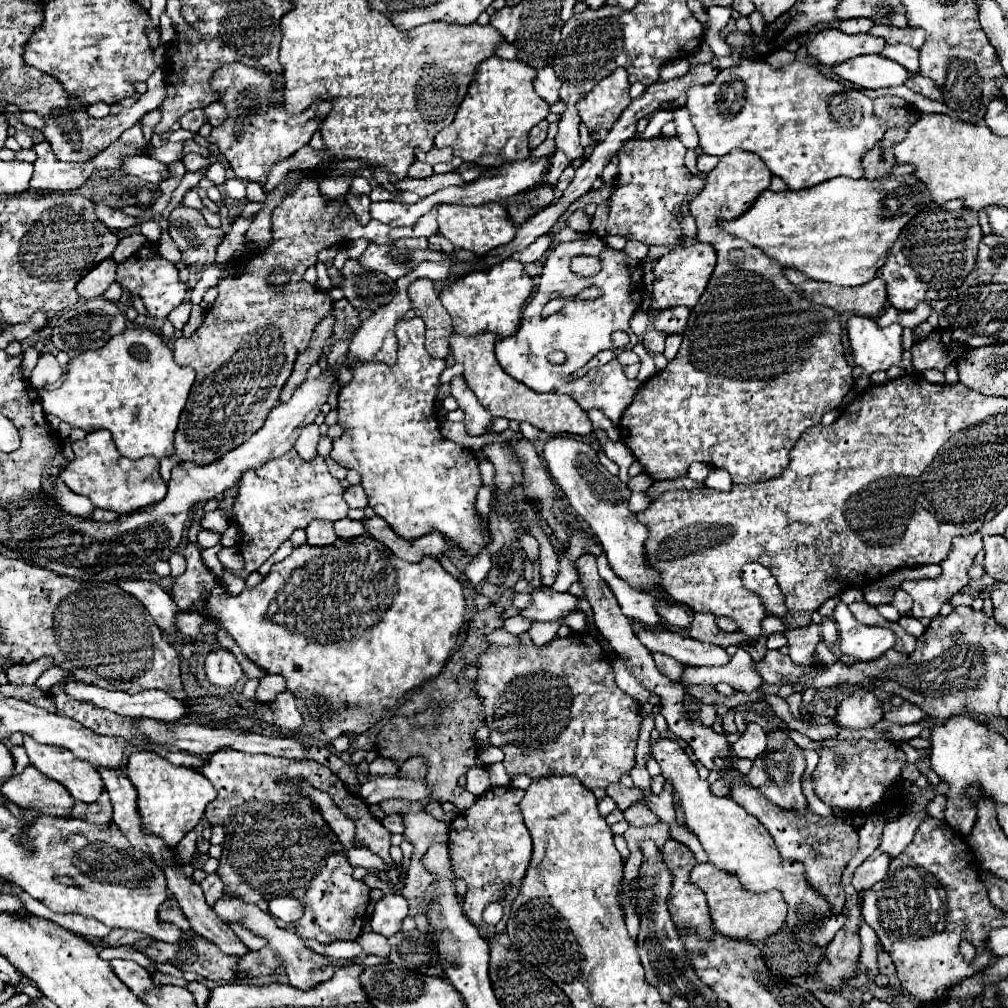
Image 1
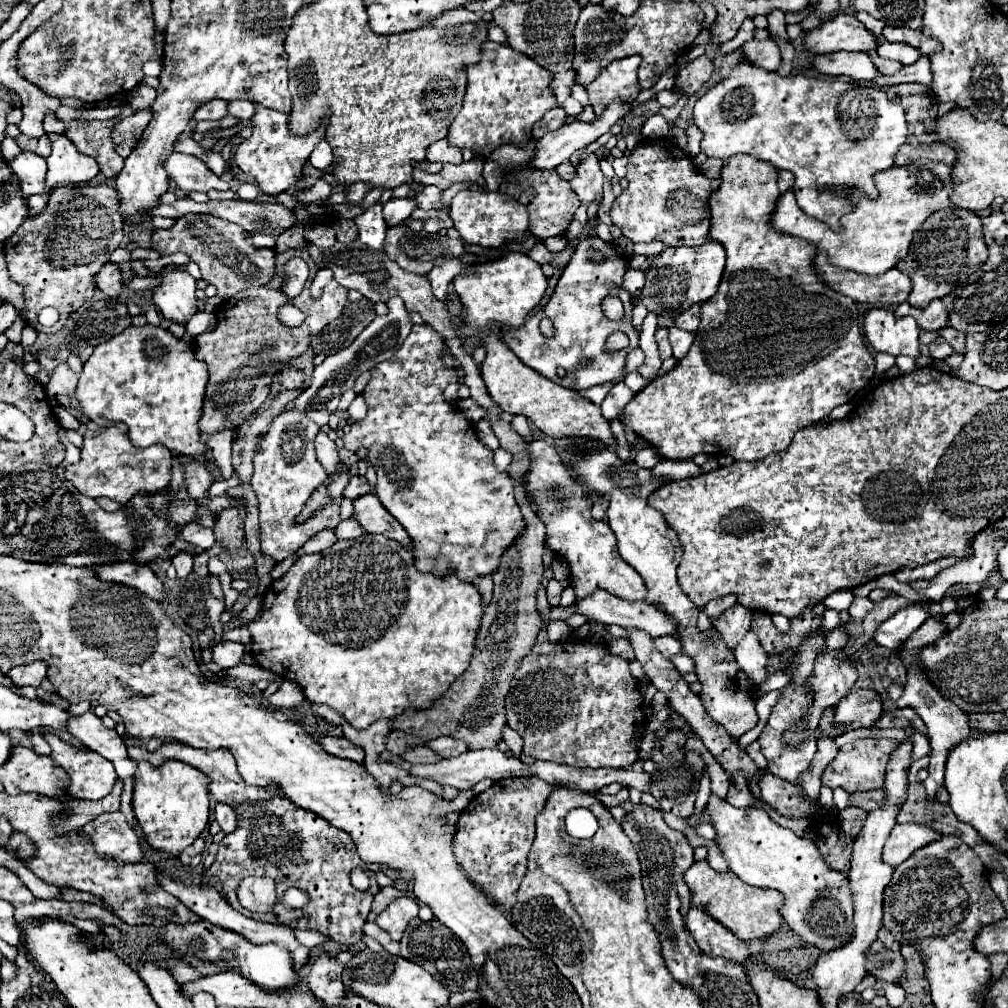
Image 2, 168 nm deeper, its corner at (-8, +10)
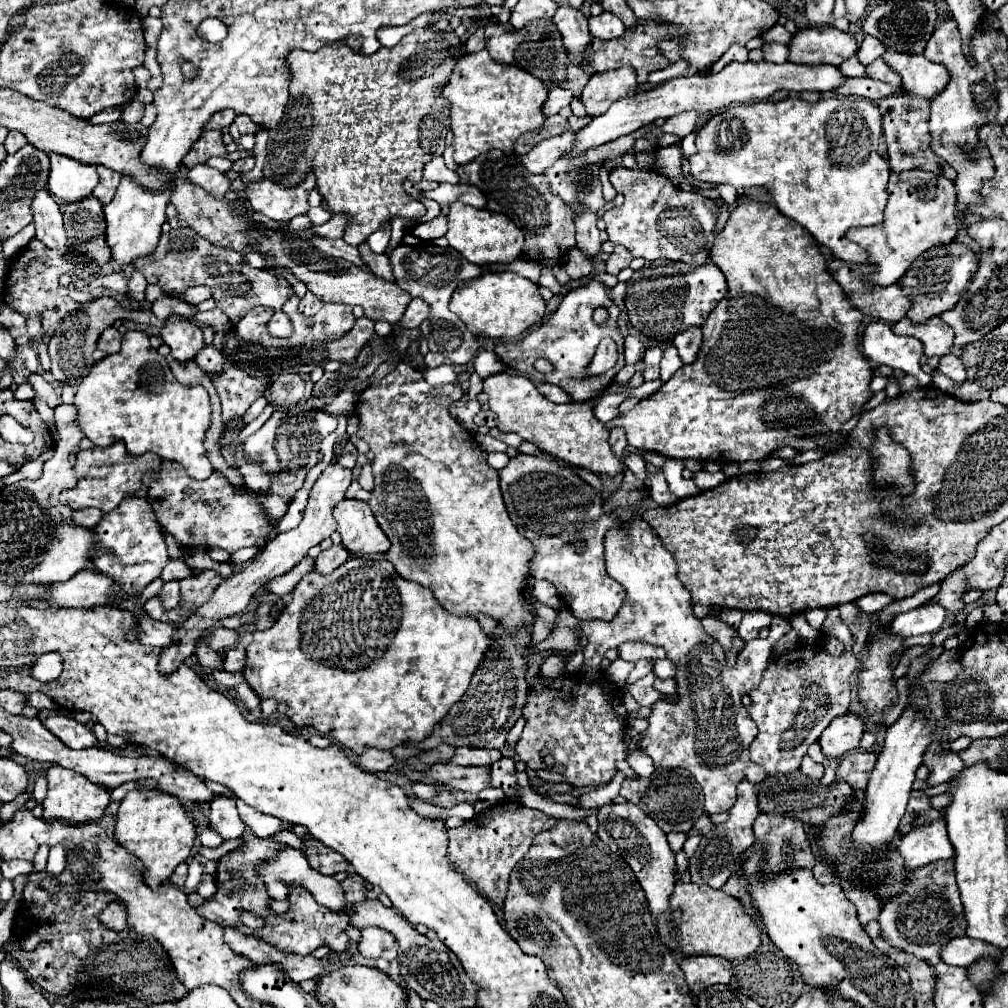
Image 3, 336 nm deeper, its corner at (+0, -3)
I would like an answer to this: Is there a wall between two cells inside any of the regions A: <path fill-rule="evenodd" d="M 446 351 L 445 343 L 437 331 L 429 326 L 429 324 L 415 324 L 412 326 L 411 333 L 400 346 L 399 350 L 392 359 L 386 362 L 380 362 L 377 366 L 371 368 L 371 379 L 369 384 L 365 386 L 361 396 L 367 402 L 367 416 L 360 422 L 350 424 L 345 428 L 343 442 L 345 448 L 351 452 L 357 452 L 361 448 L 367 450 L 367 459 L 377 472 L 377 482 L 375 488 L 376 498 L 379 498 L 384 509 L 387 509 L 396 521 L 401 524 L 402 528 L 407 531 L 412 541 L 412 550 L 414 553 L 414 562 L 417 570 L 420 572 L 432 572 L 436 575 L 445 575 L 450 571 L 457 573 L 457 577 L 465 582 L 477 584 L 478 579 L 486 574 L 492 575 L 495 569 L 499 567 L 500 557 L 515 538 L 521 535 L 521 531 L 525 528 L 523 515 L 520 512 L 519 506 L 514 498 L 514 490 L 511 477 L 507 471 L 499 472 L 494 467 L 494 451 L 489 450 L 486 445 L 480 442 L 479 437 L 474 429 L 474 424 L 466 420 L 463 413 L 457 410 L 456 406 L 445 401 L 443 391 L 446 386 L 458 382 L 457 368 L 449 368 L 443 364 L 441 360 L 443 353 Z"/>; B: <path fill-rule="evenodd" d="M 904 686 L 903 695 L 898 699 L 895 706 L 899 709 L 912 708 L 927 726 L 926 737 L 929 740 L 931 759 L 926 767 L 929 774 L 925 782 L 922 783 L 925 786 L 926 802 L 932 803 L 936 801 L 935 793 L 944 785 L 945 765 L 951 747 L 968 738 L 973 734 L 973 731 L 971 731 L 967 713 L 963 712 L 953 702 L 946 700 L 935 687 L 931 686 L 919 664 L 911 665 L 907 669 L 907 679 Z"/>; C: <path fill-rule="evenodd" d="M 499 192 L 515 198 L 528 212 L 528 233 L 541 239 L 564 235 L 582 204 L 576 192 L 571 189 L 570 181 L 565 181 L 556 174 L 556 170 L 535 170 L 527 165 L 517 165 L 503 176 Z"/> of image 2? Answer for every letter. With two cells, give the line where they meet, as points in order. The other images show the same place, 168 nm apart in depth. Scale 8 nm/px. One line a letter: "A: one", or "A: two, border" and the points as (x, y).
A: one
B: one
C: one

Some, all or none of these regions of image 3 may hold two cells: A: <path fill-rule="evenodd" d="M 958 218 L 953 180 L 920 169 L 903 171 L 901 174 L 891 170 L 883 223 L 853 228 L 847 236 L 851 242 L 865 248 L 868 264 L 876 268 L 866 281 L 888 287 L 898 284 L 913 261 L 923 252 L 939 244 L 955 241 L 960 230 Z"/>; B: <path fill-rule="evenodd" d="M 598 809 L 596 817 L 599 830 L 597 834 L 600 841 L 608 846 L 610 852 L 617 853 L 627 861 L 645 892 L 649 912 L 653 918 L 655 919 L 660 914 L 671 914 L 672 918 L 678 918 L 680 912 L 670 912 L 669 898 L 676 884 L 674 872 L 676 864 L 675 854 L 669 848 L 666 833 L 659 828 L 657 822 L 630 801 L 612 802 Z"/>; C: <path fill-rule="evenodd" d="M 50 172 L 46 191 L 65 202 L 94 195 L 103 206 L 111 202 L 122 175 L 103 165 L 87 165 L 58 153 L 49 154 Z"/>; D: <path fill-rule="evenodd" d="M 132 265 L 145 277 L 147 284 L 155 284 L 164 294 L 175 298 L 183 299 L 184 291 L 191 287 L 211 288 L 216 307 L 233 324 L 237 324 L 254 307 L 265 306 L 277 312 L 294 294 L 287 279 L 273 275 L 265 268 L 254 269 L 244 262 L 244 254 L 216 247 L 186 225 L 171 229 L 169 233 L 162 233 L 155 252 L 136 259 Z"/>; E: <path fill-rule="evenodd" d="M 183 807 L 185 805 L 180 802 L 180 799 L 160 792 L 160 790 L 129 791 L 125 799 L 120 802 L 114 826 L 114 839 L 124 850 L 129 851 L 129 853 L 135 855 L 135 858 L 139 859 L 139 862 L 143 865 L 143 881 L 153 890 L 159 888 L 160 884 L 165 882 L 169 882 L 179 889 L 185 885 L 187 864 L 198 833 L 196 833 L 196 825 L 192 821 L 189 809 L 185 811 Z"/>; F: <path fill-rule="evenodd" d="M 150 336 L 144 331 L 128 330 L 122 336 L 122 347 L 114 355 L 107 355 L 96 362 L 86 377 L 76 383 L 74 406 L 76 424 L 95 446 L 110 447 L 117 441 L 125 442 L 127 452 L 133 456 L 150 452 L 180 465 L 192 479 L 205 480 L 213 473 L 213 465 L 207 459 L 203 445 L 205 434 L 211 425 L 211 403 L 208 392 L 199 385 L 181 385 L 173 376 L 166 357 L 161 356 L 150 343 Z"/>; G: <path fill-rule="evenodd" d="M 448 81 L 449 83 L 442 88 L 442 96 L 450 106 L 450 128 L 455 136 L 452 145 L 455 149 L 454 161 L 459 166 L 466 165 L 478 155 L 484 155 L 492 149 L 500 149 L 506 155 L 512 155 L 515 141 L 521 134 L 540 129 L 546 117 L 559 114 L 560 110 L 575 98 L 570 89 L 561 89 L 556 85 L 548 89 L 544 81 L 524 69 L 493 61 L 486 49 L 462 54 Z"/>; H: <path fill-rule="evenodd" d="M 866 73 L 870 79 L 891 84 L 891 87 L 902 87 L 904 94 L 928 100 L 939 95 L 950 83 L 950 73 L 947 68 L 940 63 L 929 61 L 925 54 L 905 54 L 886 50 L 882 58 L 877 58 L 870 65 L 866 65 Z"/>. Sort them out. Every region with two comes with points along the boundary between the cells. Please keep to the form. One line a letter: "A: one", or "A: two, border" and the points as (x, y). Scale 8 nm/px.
A: one
B: one
C: two, border (95, 166), (94, 169), (98, 181), (92, 193)
D: one
E: two, border (187, 862), (182, 862), (174, 870), (168, 881)
F: one
G: two, border (549, 89), (546, 101), (541, 108), (546, 116)
H: two, border (882, 57), (884, 62), (899, 76), (901, 86)

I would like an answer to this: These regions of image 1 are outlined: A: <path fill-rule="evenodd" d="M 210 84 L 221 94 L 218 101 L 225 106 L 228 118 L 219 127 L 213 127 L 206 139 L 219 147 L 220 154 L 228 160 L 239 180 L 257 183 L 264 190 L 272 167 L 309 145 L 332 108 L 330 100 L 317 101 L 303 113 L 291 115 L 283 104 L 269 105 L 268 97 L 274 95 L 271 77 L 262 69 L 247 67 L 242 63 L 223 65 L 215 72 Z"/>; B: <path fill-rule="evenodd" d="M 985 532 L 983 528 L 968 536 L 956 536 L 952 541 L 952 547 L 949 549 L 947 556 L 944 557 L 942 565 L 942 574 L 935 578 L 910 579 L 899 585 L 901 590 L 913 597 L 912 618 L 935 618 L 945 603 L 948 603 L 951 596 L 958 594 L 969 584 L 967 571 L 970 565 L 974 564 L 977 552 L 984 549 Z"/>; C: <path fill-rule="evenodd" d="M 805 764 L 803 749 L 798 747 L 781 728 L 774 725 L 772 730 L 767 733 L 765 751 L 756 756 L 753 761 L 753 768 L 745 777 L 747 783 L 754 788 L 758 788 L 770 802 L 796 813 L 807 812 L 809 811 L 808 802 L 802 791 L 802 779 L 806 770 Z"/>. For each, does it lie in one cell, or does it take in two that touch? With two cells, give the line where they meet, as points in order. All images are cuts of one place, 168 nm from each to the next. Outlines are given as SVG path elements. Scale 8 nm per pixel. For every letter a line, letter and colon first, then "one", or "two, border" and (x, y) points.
A: one
B: one
C: one

